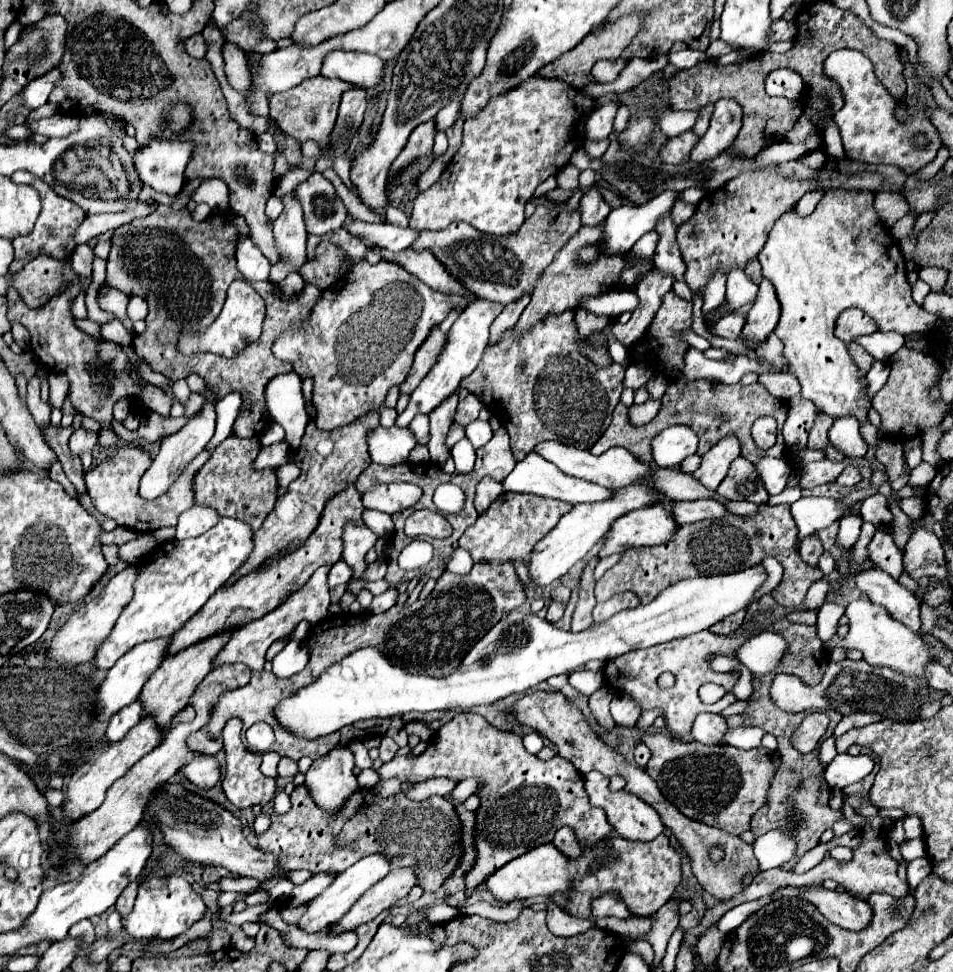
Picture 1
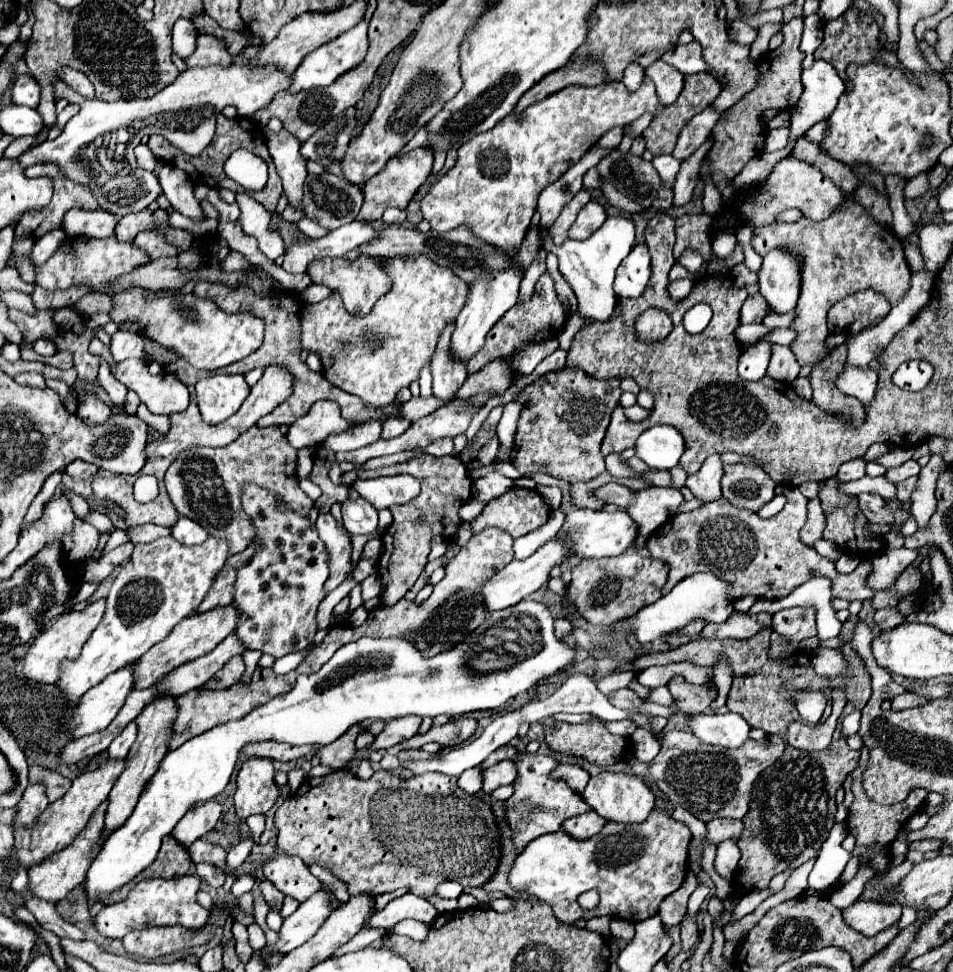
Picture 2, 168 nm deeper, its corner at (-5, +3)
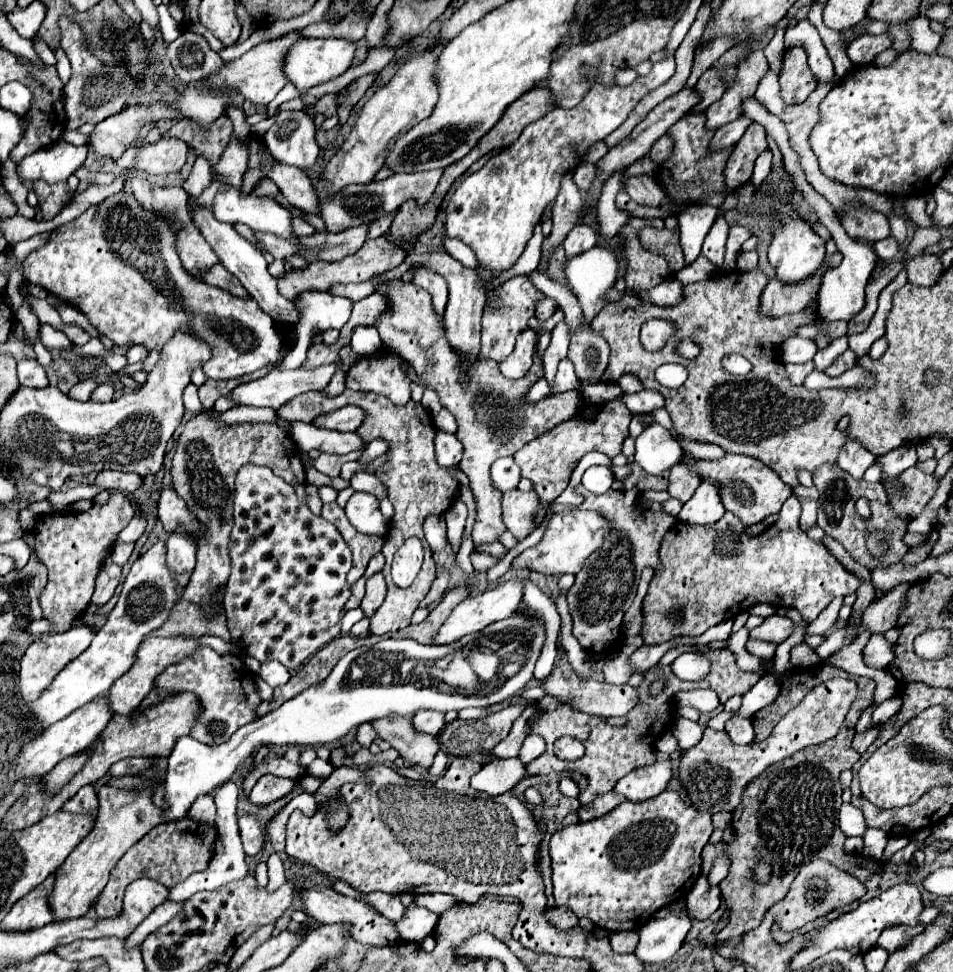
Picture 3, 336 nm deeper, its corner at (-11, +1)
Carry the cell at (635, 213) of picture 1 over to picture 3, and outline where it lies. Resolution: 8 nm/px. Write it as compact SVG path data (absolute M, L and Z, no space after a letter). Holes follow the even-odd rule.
M600 243L580 255L566 257L564 275L566 275L566 281L572 289L572 293L578 297L578 303L582 307L582 327L588 327L592 323L592 319L606 305L610 305L608 291L614 287L614 283L618 279L618 267L620 267L620 251L608 243Z

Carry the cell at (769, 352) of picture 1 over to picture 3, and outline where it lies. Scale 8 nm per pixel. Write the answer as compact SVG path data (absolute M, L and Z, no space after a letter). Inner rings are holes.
M812 361L810 363L804 363L804 365L786 365L786 373L788 373L788 379L794 383L794 385L802 385L804 377L814 369Z

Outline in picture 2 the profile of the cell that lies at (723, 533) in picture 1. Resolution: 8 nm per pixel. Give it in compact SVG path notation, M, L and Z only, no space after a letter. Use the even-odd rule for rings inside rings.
M784 487L782 495L788 501L784 509L772 519L760 519L756 513L738 509L722 497L690 513L674 515L670 517L670 521L660 525L648 537L646 547L650 547L654 559L660 559L670 565L668 581L662 587L662 595L670 593L670 589L684 577L690 577L698 571L706 571L734 585L734 589L728 591L730 601L736 601L746 595L772 601L782 599L812 577L828 577L832 581L834 597L842 597L848 601L872 599L874 589L870 589L866 583L868 575L872 573L872 563L862 561L852 573L838 573L834 561L818 555L814 547L804 545L798 537L798 531L806 523L808 499L798 491L798 487Z

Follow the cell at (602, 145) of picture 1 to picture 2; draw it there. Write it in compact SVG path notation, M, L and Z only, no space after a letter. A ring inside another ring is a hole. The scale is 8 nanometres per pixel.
M614 127L614 129L610 129L606 135L602 135L596 145L598 145L598 147L608 147L608 149L612 149L612 147L618 147L618 145L620 145L622 137L624 137L624 127Z

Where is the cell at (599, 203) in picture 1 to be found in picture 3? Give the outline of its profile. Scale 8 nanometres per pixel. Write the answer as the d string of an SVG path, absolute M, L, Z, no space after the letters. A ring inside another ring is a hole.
M580 223L568 233L568 237L564 241L564 249L568 253L566 257L578 255L578 253L582 253L582 251L586 251L598 243L600 243L600 233L594 229L594 225Z

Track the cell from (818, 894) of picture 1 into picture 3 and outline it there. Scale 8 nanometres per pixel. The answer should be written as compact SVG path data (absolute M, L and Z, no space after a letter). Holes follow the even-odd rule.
M900 925L900 927L886 927L882 931L880 939L878 939L878 945L892 953L898 947L906 945L914 935L918 935L922 931L924 931L924 925L918 925L918 927L904 927L904 925Z

